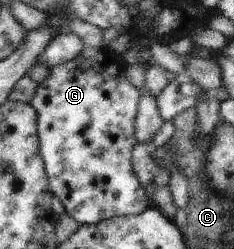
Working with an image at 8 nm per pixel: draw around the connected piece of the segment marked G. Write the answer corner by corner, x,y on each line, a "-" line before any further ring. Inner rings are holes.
85,46
78,56
72,57
72,60
50,67
48,76
37,83
34,96
32,96
29,102
37,112
37,133
40,145
39,151
42,160
44,161
46,176
49,180
49,188
53,196
57,196
62,204
64,204
65,212
72,216
74,220
77,220
80,225
96,224
101,220
120,215
137,215
144,212
152,205
152,191
145,189
140,184
139,178
136,176
131,163
131,154
137,143
137,140
135,139
135,116
138,112
138,103
142,92
134,87
134,85
128,81
128,78
126,78
125,70
127,66
128,65
125,63
122,55
111,52
109,49
104,47

